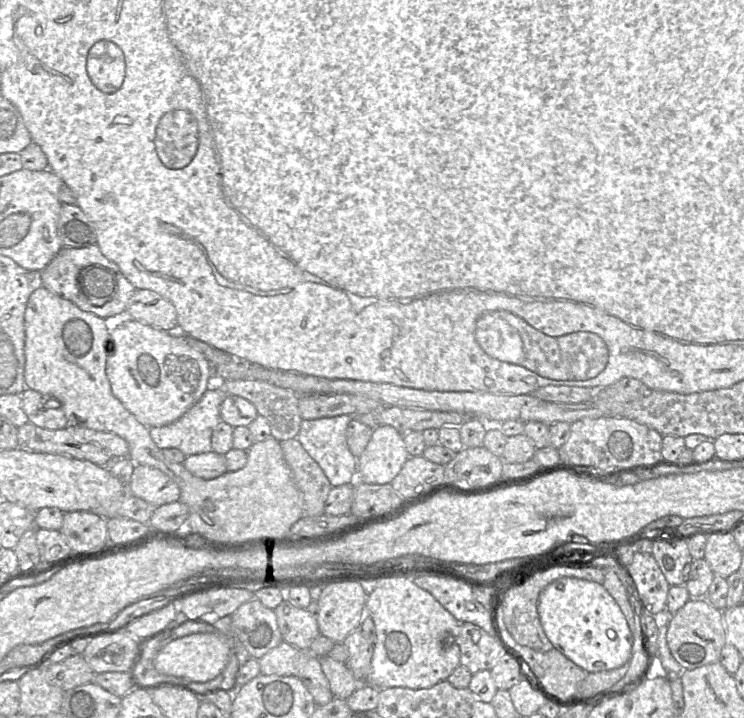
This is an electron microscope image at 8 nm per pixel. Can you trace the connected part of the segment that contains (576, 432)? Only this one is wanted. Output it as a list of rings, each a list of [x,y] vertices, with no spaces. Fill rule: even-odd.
[[[583,418],[571,423],[570,436],[559,448],[559,461],[573,466],[585,465],[594,474],[648,465],[663,458],[662,438],[655,429],[628,418]]]

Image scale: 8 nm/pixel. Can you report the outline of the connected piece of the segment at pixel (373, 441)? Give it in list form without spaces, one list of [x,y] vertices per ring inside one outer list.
[[[379,425],[357,458],[357,480],[391,484],[409,457],[404,435],[390,425]]]

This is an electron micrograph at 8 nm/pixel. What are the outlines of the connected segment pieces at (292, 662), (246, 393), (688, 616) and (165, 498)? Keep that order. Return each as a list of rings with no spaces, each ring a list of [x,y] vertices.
[[[282,641],[259,658],[260,670],[263,675],[297,676],[297,663],[301,650]]]
[[[214,380],[227,395],[240,396],[252,403],[258,415],[264,417],[270,427],[271,436],[278,442],[294,439],[300,429],[302,418],[298,397],[291,390],[255,380]]]
[[[690,598],[668,618],[666,639],[671,654],[683,670],[719,661],[721,650],[727,642],[723,610],[716,609],[705,598]]]
[[[135,465],[129,482],[129,492],[155,506],[179,501],[179,486],[158,469]]]

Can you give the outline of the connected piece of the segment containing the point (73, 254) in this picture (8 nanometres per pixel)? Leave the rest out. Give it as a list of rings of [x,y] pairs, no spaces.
[[[97,244],[87,247],[62,247],[50,263],[41,271],[42,287],[75,304],[79,309],[90,312],[104,320],[121,316],[130,296],[133,285],[123,276],[118,266],[107,259]]]

